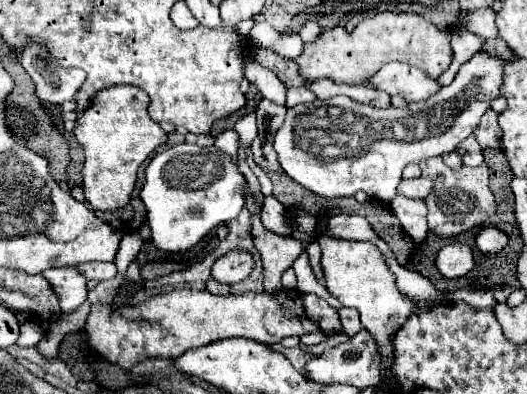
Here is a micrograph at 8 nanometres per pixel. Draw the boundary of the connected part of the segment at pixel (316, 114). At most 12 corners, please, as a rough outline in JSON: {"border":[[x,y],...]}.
{"border":[[476,53],[426,101],[288,109],[286,175],[390,203],[406,165],[454,151],[500,97]]}

